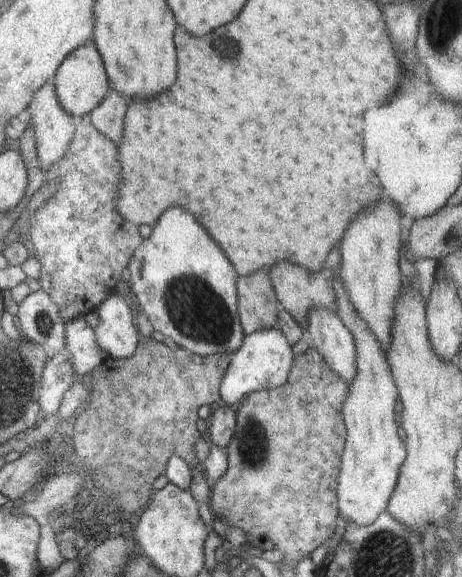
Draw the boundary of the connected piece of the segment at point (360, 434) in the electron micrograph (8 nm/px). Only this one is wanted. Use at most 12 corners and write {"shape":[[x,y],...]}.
{"shape":[[334,269],[356,375],[342,409],[340,517],[386,511],[407,455],[388,354]]}

